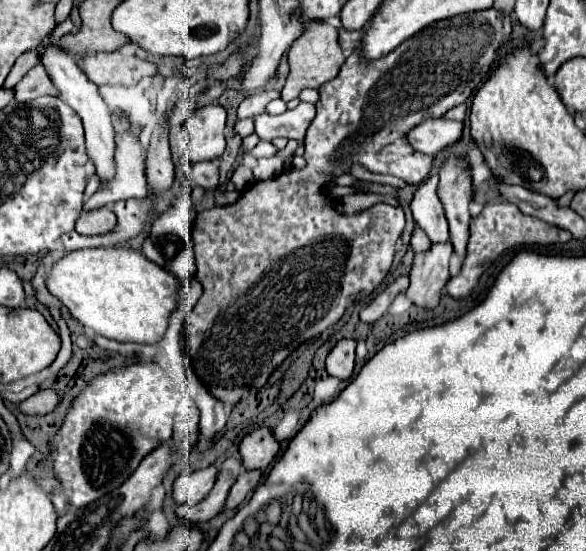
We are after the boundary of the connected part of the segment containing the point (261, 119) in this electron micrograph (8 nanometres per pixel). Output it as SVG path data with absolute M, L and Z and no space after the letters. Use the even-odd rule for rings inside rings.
M301 102L296 109L284 111L280 115L260 113L252 117L254 131L262 141L272 141L274 137L286 137L302 143L306 129L314 119L314 113L316 113L316 106L308 102Z

